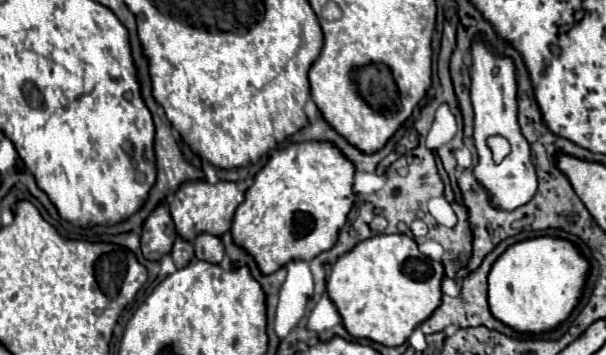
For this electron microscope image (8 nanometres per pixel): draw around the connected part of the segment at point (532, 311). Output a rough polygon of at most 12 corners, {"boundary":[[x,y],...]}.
{"boundary":[[567,240],[509,246],[491,314],[517,332],[559,326],[589,262]]}

